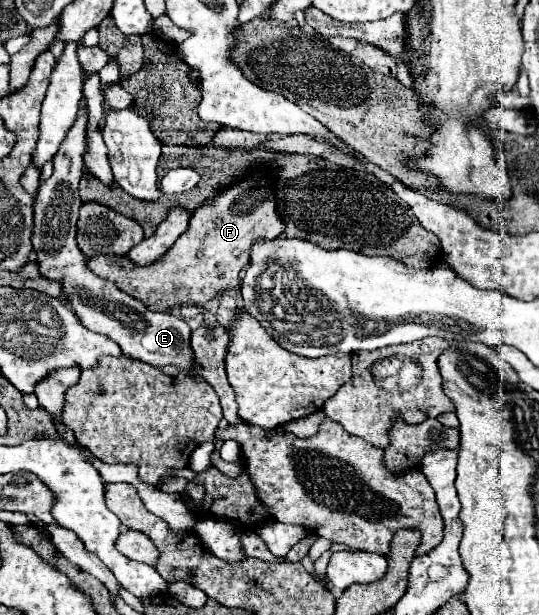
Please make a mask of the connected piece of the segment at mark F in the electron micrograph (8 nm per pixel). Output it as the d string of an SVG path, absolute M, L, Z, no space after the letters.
M255 171L249 179L217 195L213 203L199 207L189 219L189 229L157 263L137 267L127 257L97 255L87 259L89 269L139 299L151 311L169 311L177 303L207 303L239 285L239 271L249 263L255 241L271 241L283 233L281 217L273 207L273 181L267 175Z

